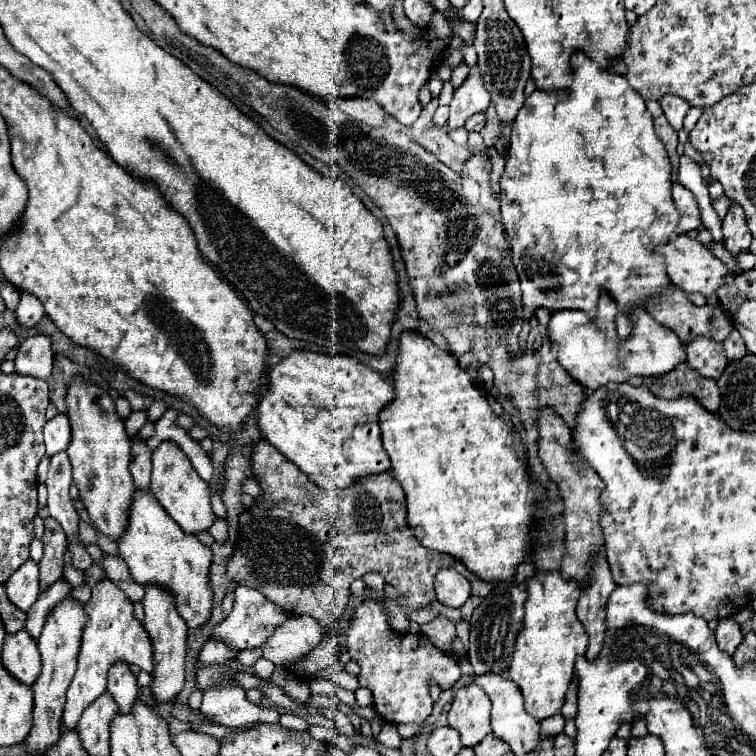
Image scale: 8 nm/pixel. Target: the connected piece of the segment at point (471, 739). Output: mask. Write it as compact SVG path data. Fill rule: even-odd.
M476 683L464 685L454 693L452 709L448 713L448 725L460 731L464 747L474 747L488 733L492 733L490 701Z

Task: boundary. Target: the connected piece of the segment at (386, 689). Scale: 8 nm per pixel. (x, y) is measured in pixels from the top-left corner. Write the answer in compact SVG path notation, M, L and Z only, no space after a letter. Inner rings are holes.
M364 601L356 609L344 645L362 669L358 675L360 687L368 687L372 691L374 707L388 723L424 723L434 705L428 693L428 681L433 679L442 690L446 690L452 688L462 675L456 661L434 647L426 635L392 631L384 609L376 601Z

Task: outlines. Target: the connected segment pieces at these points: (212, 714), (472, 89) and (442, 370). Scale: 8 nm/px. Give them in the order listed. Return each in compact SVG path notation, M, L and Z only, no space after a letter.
M224 679L204 691L202 715L208 717L212 723L226 725L226 727L244 727L248 723L276 723L278 711L274 707L254 705L246 699L244 689L232 681Z
M478 67L470 71L466 81L454 91L450 101L450 119L448 129L458 129L466 123L466 119L474 113L486 111L490 105L490 93L484 89Z
M402 331L400 335L400 345L398 345L398 361L392 369L390 381L394 387L394 399L380 411L380 431L382 431L382 443L384 449L392 461L392 475L400 481L404 493L406 493L406 505L408 505L408 525L416 531L418 541L434 551L440 553L448 553L460 561L464 561L464 565L476 573L478 577L486 579L486 581L508 581L514 571L516 565L524 559L526 549L532 545L534 535L530 533L532 529L532 521L536 519L536 497L542 495L542 489L538 487L530 487L530 475L528 475L528 467L524 461L524 445L520 441L520 437L514 433L514 425L510 421L510 415L502 409L500 403L490 403L486 399L486 395L476 387L476 383L472 381L472 377L458 365L456 357L440 347L436 347L428 337L416 333L416 331Z

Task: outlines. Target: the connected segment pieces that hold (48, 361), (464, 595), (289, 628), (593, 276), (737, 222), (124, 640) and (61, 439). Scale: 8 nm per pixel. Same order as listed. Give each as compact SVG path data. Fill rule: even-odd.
M44 333L30 335L18 347L18 355L14 359L16 371L22 375L32 375L40 379L48 379L52 373L52 339Z
M440 569L434 587L438 601L448 607L462 607L464 601L470 597L468 579L454 569Z
M288 617L284 625L278 625L278 629L274 629L268 643L262 645L262 655L276 667L286 667L310 653L318 645L320 637L322 629L312 617Z
M600 69L598 75L600 75L600 81L602 81L602 87L606 87L606 91L608 91L608 95L610 95L608 99L596 99L596 101L592 101L592 99L582 99L582 95L576 93L574 85L572 85L570 89L558 89L558 91L540 91L540 89L536 89L532 95L526 97L524 107L518 111L518 115L516 115L516 119L514 119L514 123L512 123L510 157L506 159L506 169L504 169L504 175L502 175L502 179L500 179L500 209L502 209L502 225L504 225L506 233L508 233L508 241L510 241L510 249L512 249L512 261L514 261L514 267L516 267L518 277L520 277L520 283L522 283L522 301L524 301L524 311L526 311L526 313L524 313L526 323L528 323L528 319L534 315L534 309L538 309L538 307L546 307L546 309L582 309L582 311L586 311L586 313L594 313L600 293L606 291L606 293L610 293L610 295L616 299L616 303L620 305L620 313L618 313L618 317L616 317L618 335L620 335L620 337L628 337L628 333L630 333L630 319L628 319L628 315L624 315L624 313L626 313L632 305L640 305L640 303L642 303L644 299L648 299L650 295L662 293L664 287L668 285L668 275L666 275L666 271L664 271L664 259L660 257L660 253L654 251L654 247L660 245L660 243L666 243L666 241L670 241L670 239L674 239L674 237L678 235L678 211L676 211L676 207L674 207L672 193L670 193L670 183L672 183L672 181L670 181L670 173L672 173L672 165L670 165L670 159L668 159L668 153L666 153L662 141L660 141L660 139L656 137L656 133L654 133L652 115L650 115L650 111L646 109L644 99L628 85L628 81L626 81L622 75L614 73L612 69Z
M732 203L728 207L726 217L722 219L722 233L724 233L724 245L732 255L740 251L748 251L752 235L748 233L748 223L740 205Z
M102 579L94 589L92 597L86 603L86 613L90 621L84 627L82 647L78 655L78 669L66 693L66 705L62 721L66 727L74 729L82 711L106 691L106 673L112 663L128 661L138 665L140 669L152 673L152 641L148 641L148 633L144 633L144 625L136 619L132 603L128 595L122 593L110 579Z
M58 413L44 425L44 443L46 443L46 457L64 451L70 443L70 423L68 417Z

